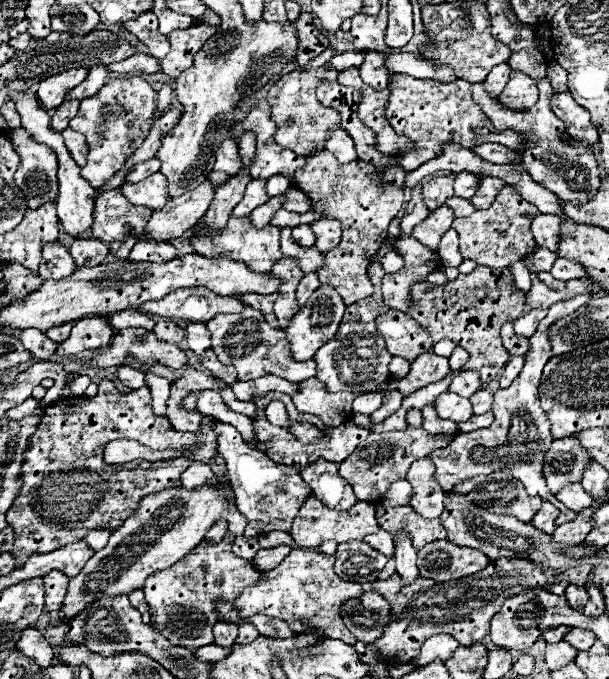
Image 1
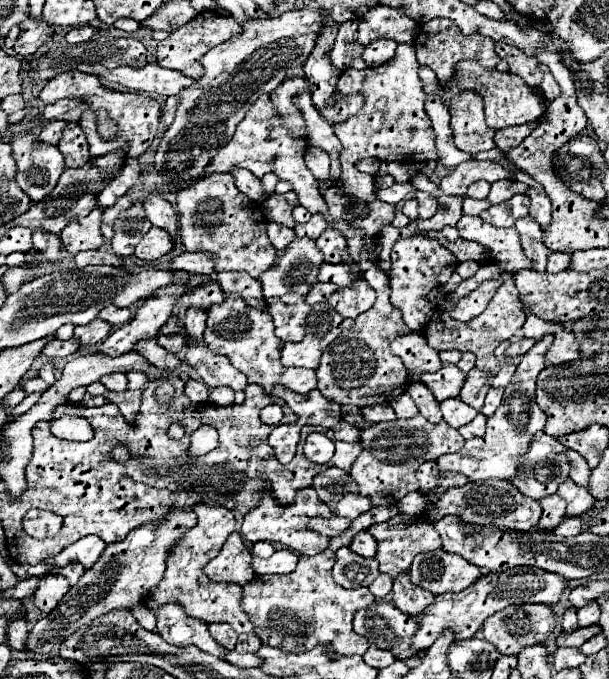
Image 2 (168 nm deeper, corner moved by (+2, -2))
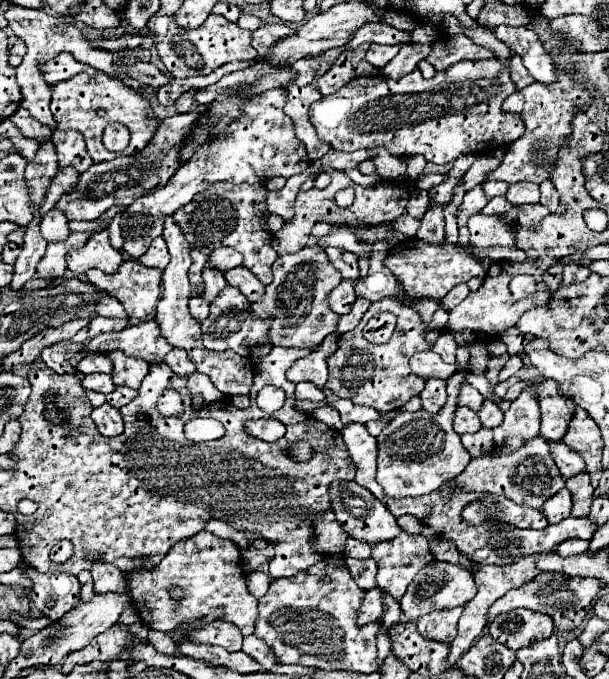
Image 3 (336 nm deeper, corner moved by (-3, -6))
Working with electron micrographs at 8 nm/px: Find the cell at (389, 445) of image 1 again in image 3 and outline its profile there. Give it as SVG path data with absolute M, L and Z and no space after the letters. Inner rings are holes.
M470 363L462 365L460 371L454 373L446 381L446 385L448 385L448 399L446 399L444 407L440 409L440 413L424 413L424 411L404 413L404 411L400 411L396 415L396 419L380 433L380 437L378 437L378 473L376 473L376 479L384 487L384 493L388 497L392 497L392 499L404 499L404 497L428 495L428 493L436 491L444 481L460 475L466 469L466 465L470 463L470 455L462 447L460 435L454 433L454 429L452 429L454 411L458 407L456 401L458 401L458 395L460 395L460 385L466 383L466 373L470 373Z

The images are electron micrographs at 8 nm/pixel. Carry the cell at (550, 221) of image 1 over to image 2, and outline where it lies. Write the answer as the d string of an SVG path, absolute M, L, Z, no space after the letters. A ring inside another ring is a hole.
M531 189L529 193L531 197L531 217L541 225L541 229L545 229L547 223L551 223L551 201L545 193L539 193L535 189Z

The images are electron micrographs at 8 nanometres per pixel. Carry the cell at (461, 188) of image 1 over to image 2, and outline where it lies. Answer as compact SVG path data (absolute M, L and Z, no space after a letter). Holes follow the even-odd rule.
M475 181L469 185L467 189L467 197L473 197L473 199L485 199L487 193L489 193L489 183L487 181Z

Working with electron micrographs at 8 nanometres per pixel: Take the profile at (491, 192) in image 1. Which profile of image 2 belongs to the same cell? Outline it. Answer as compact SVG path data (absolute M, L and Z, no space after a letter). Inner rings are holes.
M513 179L495 181L495 183L491 183L491 191L487 195L487 201L491 201L491 205L495 205L495 203L501 203L505 199L511 199L517 193L525 193L525 191L527 191L525 183L519 183Z

